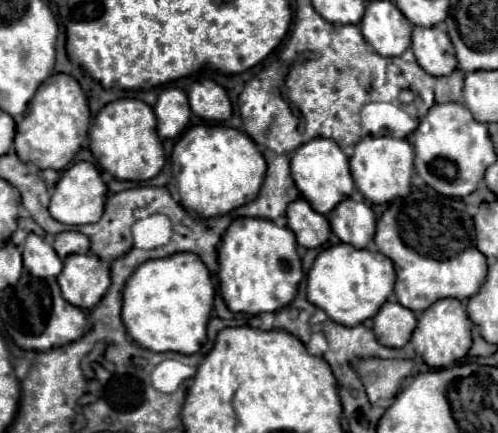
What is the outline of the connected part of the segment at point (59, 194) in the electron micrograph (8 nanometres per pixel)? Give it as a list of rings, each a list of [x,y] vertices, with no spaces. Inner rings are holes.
[[[77,162],[61,172],[61,178],[59,178],[59,182],[53,190],[51,202],[49,202],[49,212],[57,222],[63,222],[63,224],[97,222],[103,214],[105,194],[107,194],[107,186],[103,184],[97,166],[93,166],[91,162]]]

